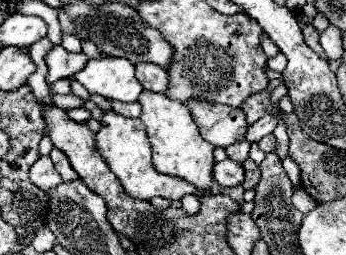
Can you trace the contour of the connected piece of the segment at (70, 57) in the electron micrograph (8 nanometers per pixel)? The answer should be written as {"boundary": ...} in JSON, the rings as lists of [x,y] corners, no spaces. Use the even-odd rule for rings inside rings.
{"boundary":[[[53,45],[45,57],[45,63],[49,67],[45,81],[51,85],[53,81],[57,81],[61,77],[71,77],[71,75],[79,73],[87,61],[89,59],[83,53],[69,53],[61,45]]]}

